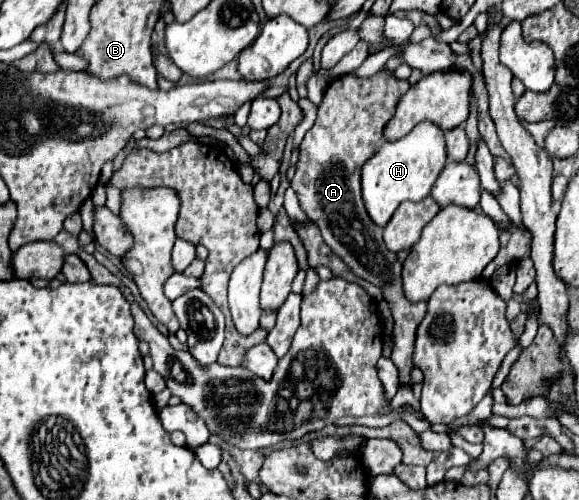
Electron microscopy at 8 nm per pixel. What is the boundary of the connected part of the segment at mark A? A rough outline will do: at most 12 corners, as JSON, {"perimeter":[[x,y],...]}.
{"perimeter":[[393,70],[337,76],[291,180],[325,244],[395,318],[409,382],[427,304],[361,200],[361,166],[399,98]]}

